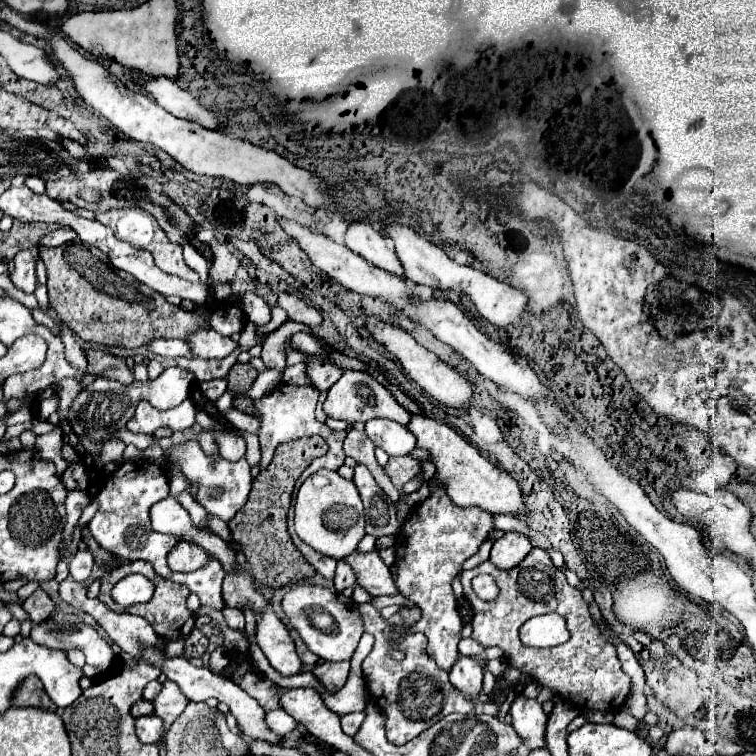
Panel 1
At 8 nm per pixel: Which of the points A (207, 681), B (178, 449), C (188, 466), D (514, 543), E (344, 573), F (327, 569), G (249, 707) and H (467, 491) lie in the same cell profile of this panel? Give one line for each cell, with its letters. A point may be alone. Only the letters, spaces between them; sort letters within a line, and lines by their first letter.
A G
B C
D
E
F
H

